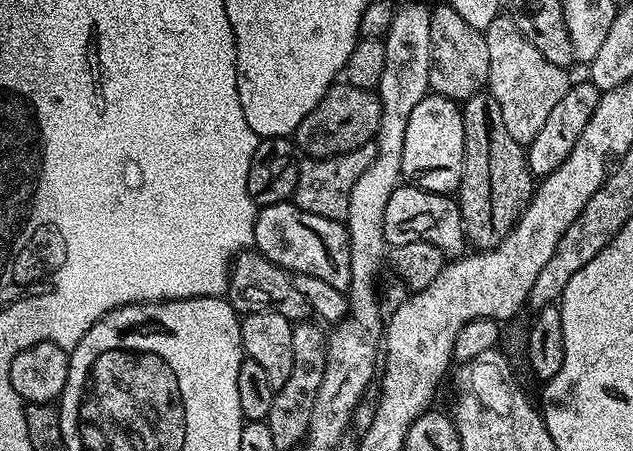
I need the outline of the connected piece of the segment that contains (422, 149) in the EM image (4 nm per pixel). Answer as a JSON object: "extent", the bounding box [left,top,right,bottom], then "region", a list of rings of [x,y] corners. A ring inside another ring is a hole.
{"extent":[401,92,465,195],"region":[[[428,92],[413,108],[405,128],[405,152],[401,152],[402,177],[422,190],[450,195],[458,191],[465,160],[465,124],[460,103]]]}

